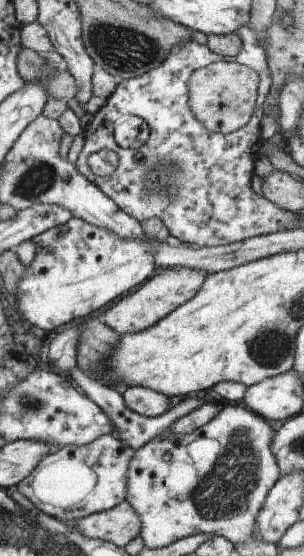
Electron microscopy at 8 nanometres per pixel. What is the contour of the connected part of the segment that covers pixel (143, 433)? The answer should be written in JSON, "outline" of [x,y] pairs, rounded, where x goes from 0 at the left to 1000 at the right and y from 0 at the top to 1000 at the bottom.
{"outline":[[[243,658],[224,673],[250,696],[270,701],[276,709],[303,716],[365,752],[365,757],[378,761],[375,782],[388,786],[388,791],[401,790],[408,799],[418,799],[434,809],[454,809],[464,802],[490,797],[500,790],[533,782],[536,779],[592,752],[605,752],[625,741],[638,741],[648,734],[658,734],[668,727],[678,727],[671,719],[655,719],[655,712],[602,718],[572,734],[549,737],[546,743],[516,750],[461,748],[461,745],[441,741],[441,737],[421,734],[418,727],[405,723],[401,707],[385,701],[368,701],[368,696],[349,694],[329,689],[322,682],[303,674],[289,674],[280,667],[270,667],[257,658]]]}

